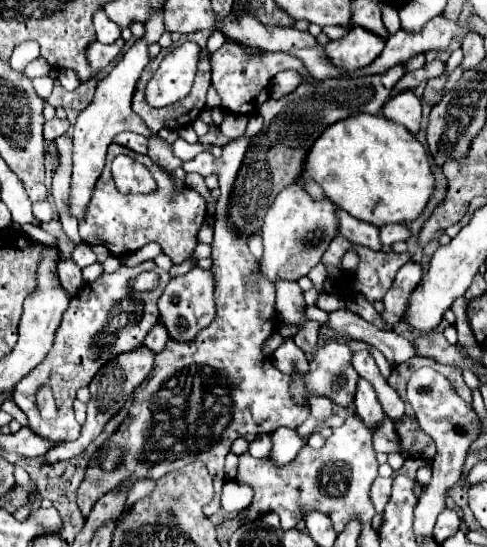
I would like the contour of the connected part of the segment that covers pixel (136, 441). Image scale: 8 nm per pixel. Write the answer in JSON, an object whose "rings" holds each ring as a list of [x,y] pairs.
{"rings":[[[238,137],[224,145],[222,157],[216,159],[210,153],[198,153],[182,165],[186,173],[197,172],[203,177],[218,175],[220,181],[222,195],[216,207],[212,241],[216,319],[204,327],[196,339],[170,339],[164,351],[156,355],[152,373],[134,391],[128,419],[120,431],[116,431],[116,443],[124,447],[124,467],[120,467],[116,475],[107,475],[98,468],[98,450],[89,458],[86,477],[78,489],[78,505],[84,517],[88,517],[92,505],[104,493],[124,483],[128,475],[136,475],[136,479],[160,479],[162,473],[176,471],[190,461],[202,461],[212,475],[216,497],[204,507],[204,513],[210,517],[222,509],[220,493],[226,479],[224,464],[232,441],[246,433],[262,435],[276,431],[276,427],[300,427],[310,417],[310,405],[298,405],[290,393],[290,375],[280,373],[262,353],[262,343],[278,327],[274,285],[260,283],[258,291],[248,291],[248,287],[244,287],[244,275],[256,267],[256,259],[246,245],[246,237],[232,227],[228,203],[248,145],[250,137]]]}

